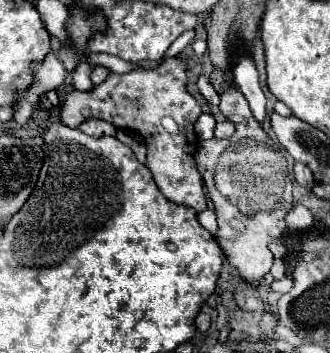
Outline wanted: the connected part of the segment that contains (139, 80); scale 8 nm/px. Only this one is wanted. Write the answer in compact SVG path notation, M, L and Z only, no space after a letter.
M175 56L165 58L151 70L135 68L125 74L109 74L103 84L89 92L73 90L65 96L61 122L69 128L77 128L85 120L99 118L115 128L139 134L147 146L147 168L165 198L201 212L207 208L207 202L203 194L203 180L195 166L199 136L193 128L201 114L201 104L187 92L187 62Z

